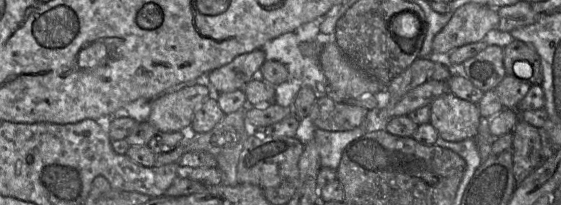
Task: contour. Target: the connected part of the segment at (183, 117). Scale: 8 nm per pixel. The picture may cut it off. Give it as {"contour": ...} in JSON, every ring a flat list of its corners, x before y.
{"contour":[[203,82,162,94,151,100,147,122,158,131,182,132,184,135,202,102,219,93,213,92,207,82]]}

